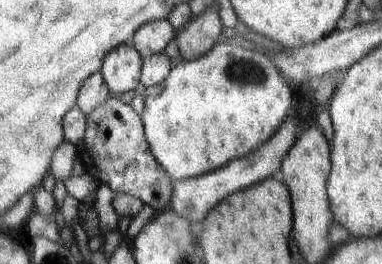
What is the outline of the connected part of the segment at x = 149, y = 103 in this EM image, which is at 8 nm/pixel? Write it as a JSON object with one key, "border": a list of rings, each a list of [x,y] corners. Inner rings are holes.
{"border":[[[220,42],[215,48],[212,48],[204,57],[185,63],[180,62],[175,65],[171,76],[160,85],[149,87],[144,92],[146,100],[146,109],[143,113],[144,123],[148,134],[148,141],[151,143],[153,152],[159,159],[159,162],[169,171],[172,178],[176,181],[184,181],[190,178],[197,178],[204,174],[223,169],[230,162],[243,158],[257,150],[259,146],[264,145],[271,137],[273,137],[281,126],[281,120],[287,118],[291,102],[293,102],[293,92],[281,78],[276,67],[269,62],[269,59],[257,50],[249,49],[249,46],[238,46],[236,43],[229,45],[226,42]]]}

